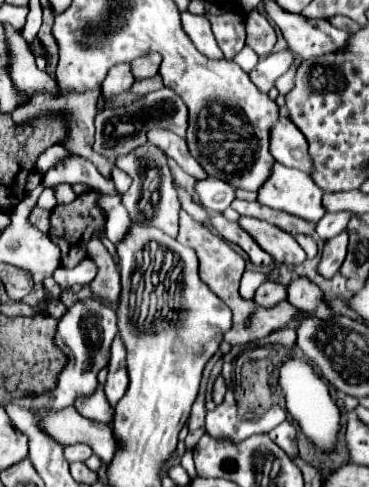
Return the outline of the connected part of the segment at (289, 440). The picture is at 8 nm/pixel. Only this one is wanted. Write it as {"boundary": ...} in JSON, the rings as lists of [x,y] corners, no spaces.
{"boundary":[[[282,422],[280,426],[276,426],[274,430],[268,432],[268,436],[288,454],[288,456],[296,456],[298,454],[298,446],[296,446],[296,430],[290,422]]]}

